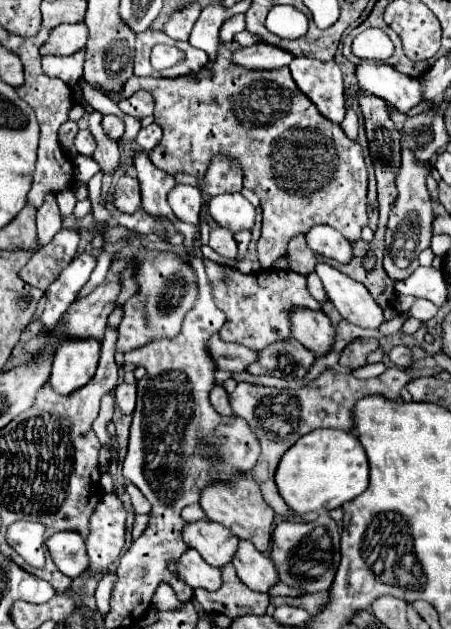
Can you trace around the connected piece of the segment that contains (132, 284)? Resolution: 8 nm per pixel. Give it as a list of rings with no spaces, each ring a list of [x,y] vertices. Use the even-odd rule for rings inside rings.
[[[125,278],[123,280],[123,288],[121,288],[121,294],[119,294],[119,302],[117,306],[123,306],[131,296],[135,296],[139,292],[139,284],[133,280],[133,278]]]

